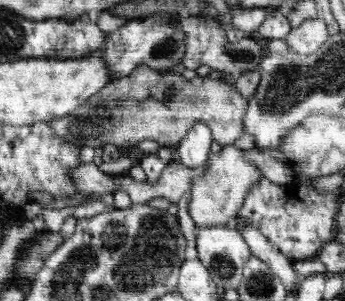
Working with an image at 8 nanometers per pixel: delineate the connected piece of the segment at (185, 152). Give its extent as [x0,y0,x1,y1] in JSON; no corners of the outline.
[177,122,214,169]

